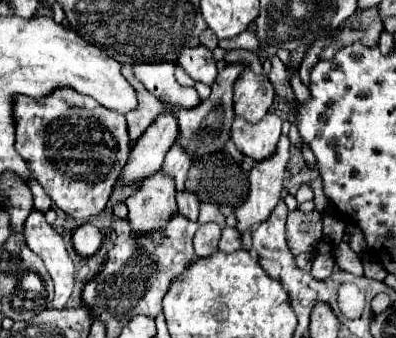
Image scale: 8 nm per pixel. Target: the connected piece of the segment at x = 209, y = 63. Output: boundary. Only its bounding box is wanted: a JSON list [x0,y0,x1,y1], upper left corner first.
[178,45,218,85]

